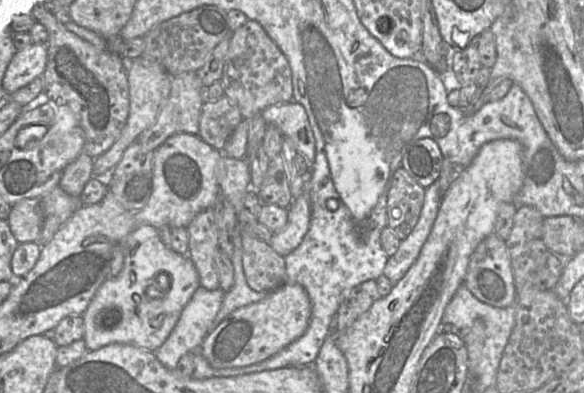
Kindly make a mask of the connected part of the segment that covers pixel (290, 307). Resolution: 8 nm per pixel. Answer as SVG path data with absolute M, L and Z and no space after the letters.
M284 283L257 303L241 307L227 316L204 338L200 351L214 368L253 365L266 360L301 337L312 313L308 293L299 284Z

